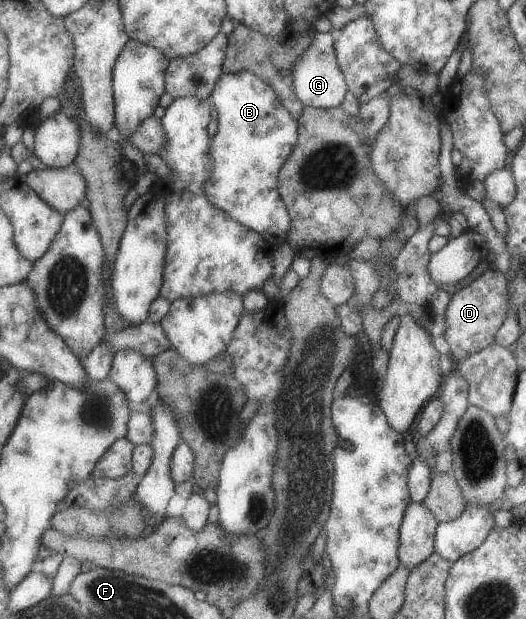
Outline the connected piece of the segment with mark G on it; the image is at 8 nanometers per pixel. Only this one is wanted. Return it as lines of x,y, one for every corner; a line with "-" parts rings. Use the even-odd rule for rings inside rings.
316,32
313,38
310,39
311,42
309,42
307,48
292,64
292,89
304,107
327,110
341,104
343,95
348,91
348,88
336,61
331,33

